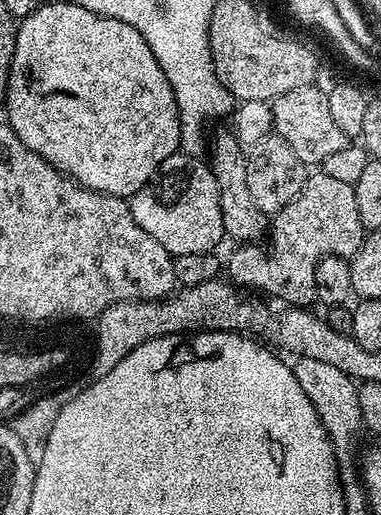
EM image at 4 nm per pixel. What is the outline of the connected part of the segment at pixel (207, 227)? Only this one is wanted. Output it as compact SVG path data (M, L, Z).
M176 154L165 158L162 171L187 172L187 185L184 186L183 193L172 204L162 204L151 193L150 187L142 188L129 200L133 222L137 222L137 226L141 226L145 234L157 238L157 242L161 242L161 246L165 246L172 257L215 252L218 244L225 240L225 233L221 222L221 194L217 190L217 178L210 163L198 156Z

